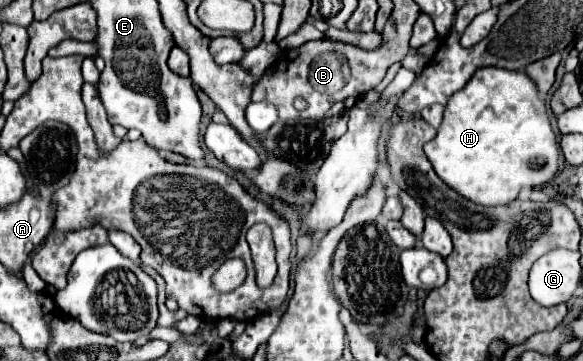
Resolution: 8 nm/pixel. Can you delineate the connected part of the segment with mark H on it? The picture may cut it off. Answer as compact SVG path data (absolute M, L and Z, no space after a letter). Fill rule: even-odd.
M495 66L477 70L467 86L449 98L443 122L437 136L425 144L425 154L445 184L449 184L463 198L483 206L509 204L517 198L523 186L535 188L547 184L559 168L557 138L551 130L547 108L539 98L535 82L523 72L511 72Z

